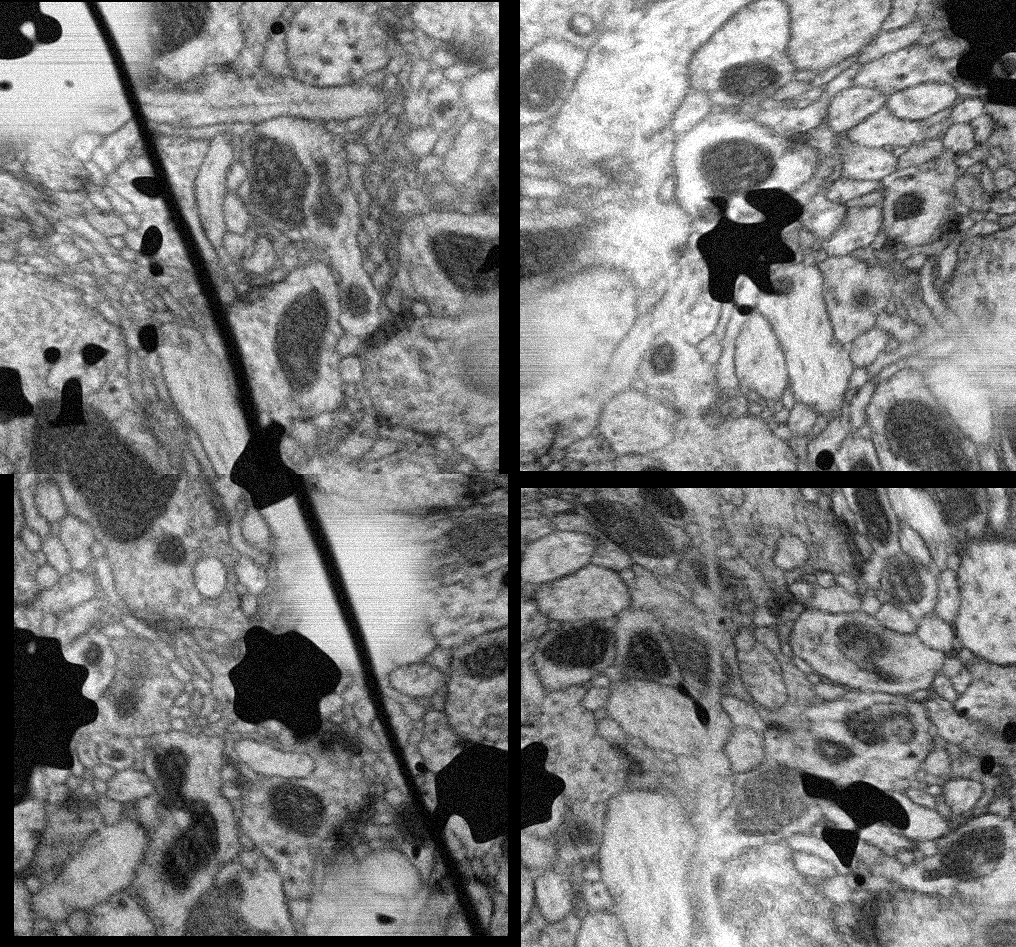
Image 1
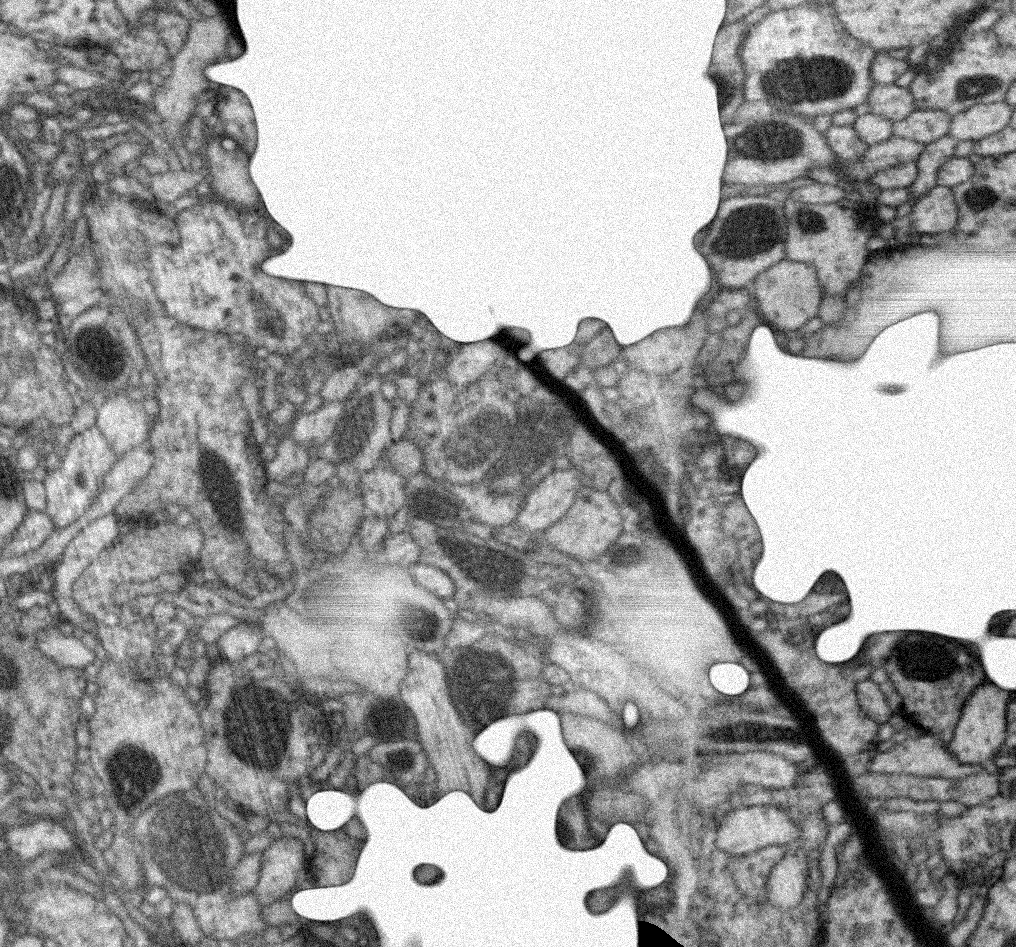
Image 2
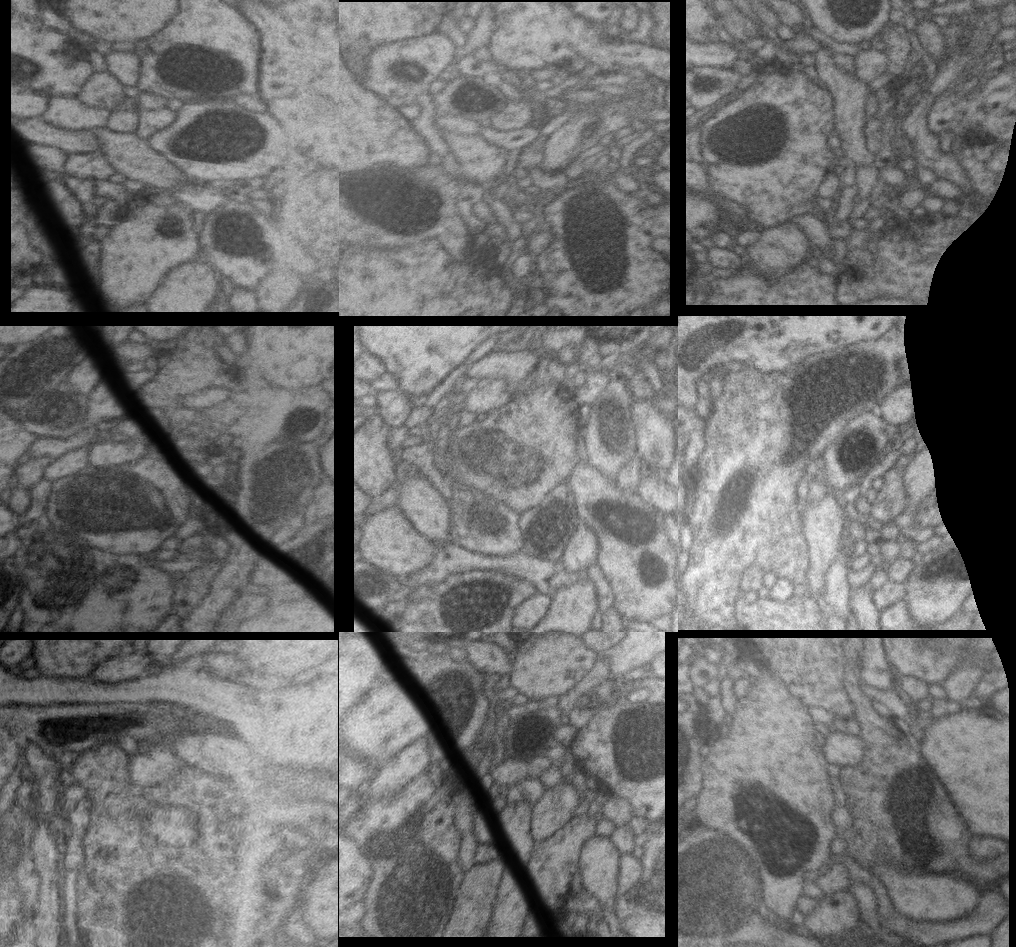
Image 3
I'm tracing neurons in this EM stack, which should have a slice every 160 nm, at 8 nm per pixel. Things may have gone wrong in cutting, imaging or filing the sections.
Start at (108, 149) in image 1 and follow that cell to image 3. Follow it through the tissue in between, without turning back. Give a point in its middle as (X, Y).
(850, 95)

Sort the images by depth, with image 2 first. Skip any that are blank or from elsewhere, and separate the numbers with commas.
2, 3, 1

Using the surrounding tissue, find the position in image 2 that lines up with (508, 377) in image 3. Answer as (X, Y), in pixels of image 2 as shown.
(482, 355)

